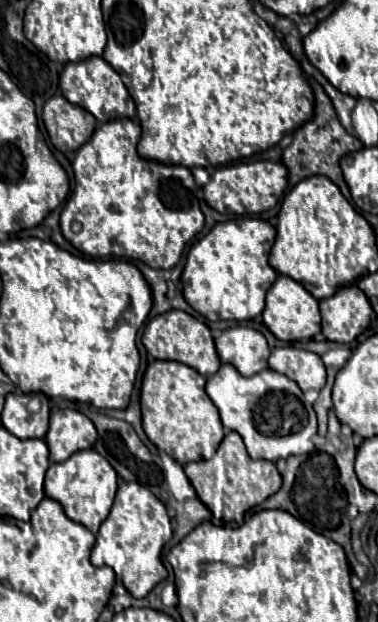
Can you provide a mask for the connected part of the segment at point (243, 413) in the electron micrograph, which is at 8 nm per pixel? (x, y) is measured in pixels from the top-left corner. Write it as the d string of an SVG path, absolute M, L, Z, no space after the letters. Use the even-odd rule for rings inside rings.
M222 365L208 377L206 393L220 411L226 429L240 433L252 459L276 461L280 457L304 455L314 449L316 413L304 399L300 387L272 369L264 369L252 377L242 377L232 365Z

